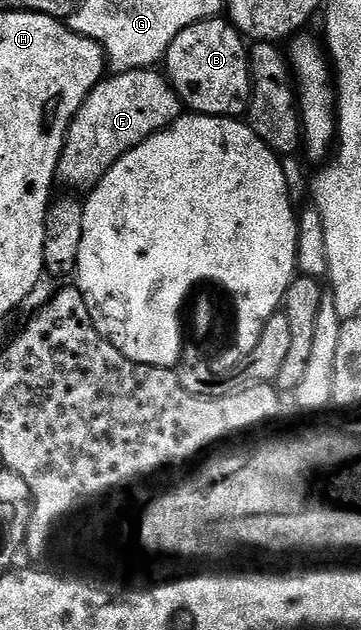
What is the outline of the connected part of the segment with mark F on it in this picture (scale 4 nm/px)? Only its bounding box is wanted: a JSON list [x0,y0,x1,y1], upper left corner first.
[57,71,182,193]

